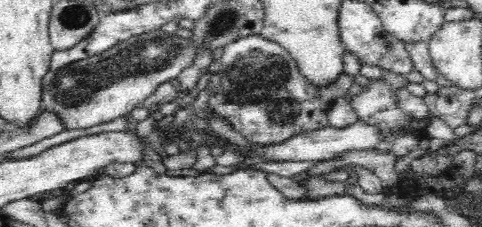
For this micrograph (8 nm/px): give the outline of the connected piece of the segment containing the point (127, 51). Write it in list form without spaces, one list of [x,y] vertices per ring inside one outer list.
[[[161,29],[138,35],[126,39],[98,55],[90,55],[87,59],[80,59],[80,61],[46,73],[42,79],[42,84],[44,84],[42,87],[44,90],[42,109],[50,111],[60,119],[60,124],[66,131],[98,127],[98,125],[110,123],[118,117],[124,117],[126,113],[130,113],[136,107],[141,107],[140,103],[147,100],[162,83],[170,78],[178,77],[183,69],[194,64],[195,59],[196,52],[190,48],[190,41],[187,41],[186,38],[166,33]]]

